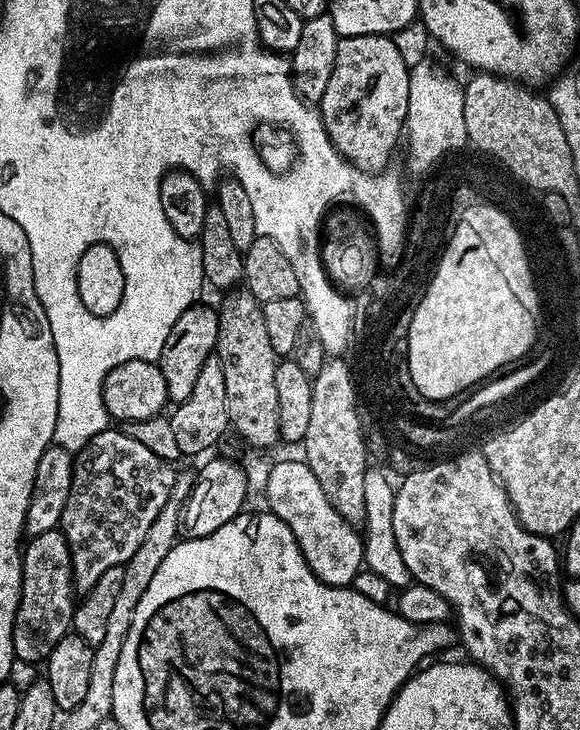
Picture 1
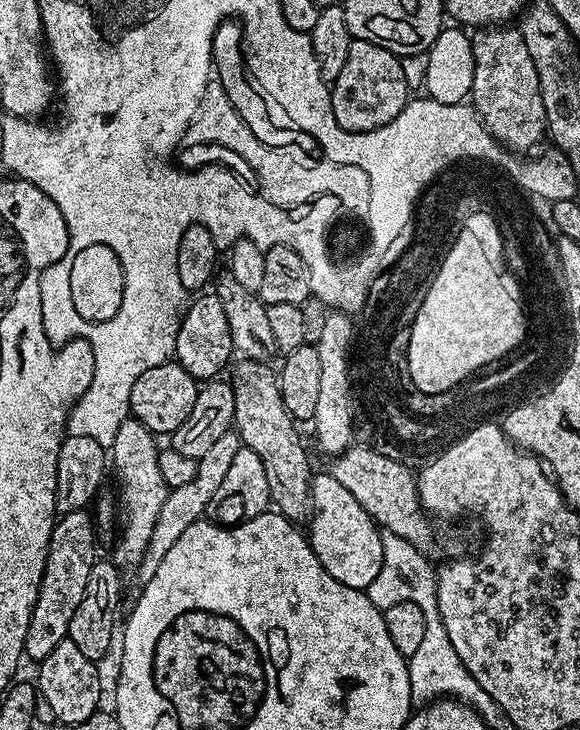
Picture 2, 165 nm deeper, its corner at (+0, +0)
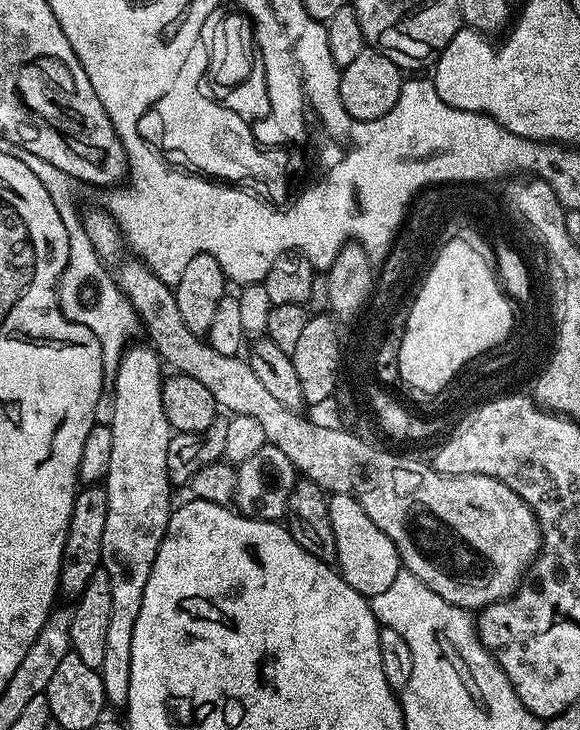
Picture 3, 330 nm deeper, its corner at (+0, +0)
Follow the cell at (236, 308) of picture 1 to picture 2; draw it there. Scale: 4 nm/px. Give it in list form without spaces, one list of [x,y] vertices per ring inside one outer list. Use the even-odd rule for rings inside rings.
[[[247,358],[239,361],[241,364],[236,368],[236,419],[234,430],[240,435],[240,442],[243,447],[254,450],[258,458],[262,458],[262,466],[266,469],[266,482],[270,486],[270,501],[275,511],[279,512],[288,520],[293,522],[307,521],[312,514],[312,477],[314,467],[308,461],[308,452],[300,441],[300,432],[297,421],[293,420],[291,414],[286,410],[280,393],[280,381],[277,373],[268,369],[267,363]]]

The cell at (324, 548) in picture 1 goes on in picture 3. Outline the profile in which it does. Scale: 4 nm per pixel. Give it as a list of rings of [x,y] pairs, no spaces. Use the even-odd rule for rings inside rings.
[[[332,494],[328,497],[328,505],[330,526],[334,526],[335,567],[340,577],[354,586],[358,594],[369,598],[382,594],[382,590],[388,589],[402,571],[400,555],[394,542],[390,542],[390,538],[386,538],[386,534],[382,534],[374,522],[370,522],[370,514],[366,514],[366,510],[362,510],[354,498],[346,494]]]

